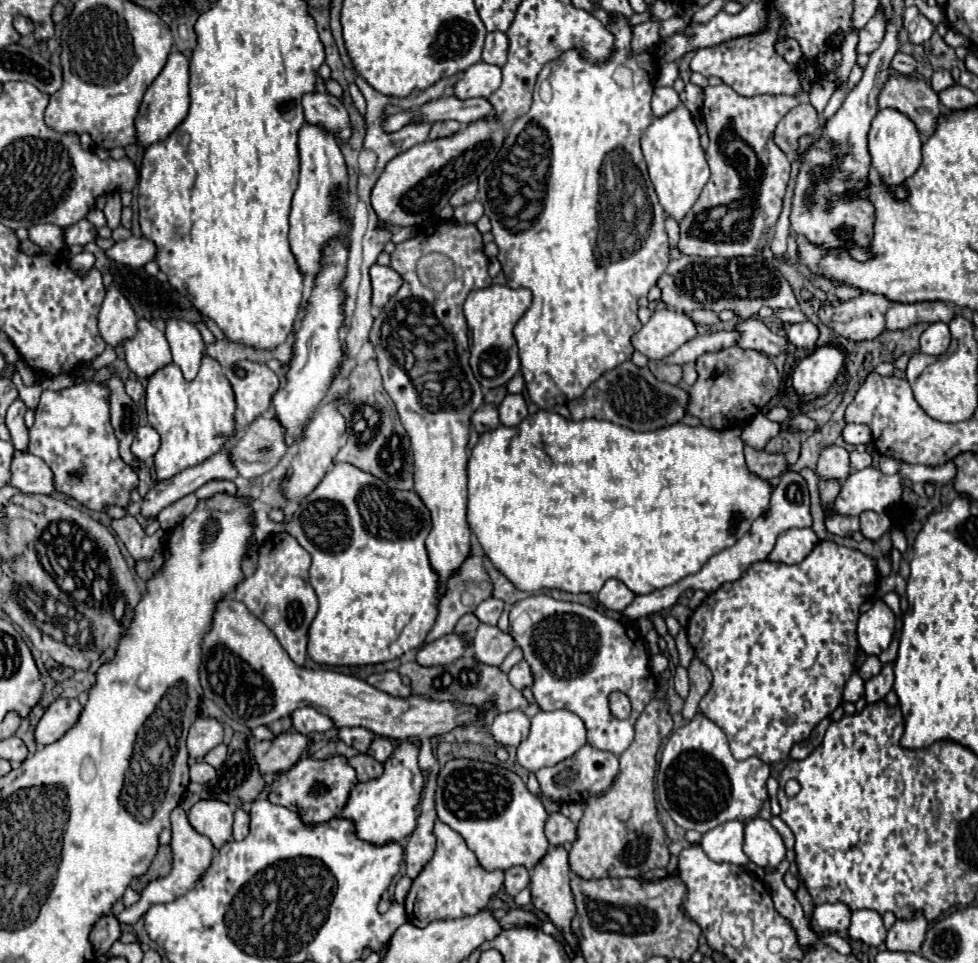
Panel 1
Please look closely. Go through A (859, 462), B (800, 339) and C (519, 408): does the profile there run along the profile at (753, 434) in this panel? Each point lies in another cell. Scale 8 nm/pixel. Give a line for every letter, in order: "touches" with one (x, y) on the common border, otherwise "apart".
A: apart
B: apart
C: apart

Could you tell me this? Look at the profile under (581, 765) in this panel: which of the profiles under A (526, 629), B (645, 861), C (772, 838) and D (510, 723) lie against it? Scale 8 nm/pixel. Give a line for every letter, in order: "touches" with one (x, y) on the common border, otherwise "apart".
A: touches (602, 749)
B: touches (611, 783)
C: apart
D: apart

